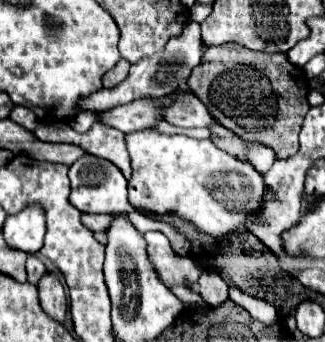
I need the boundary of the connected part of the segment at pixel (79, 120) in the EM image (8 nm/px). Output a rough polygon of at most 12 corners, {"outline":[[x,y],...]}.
{"outline":[[82,112],[70,126],[79,133],[87,132],[101,112]]}

